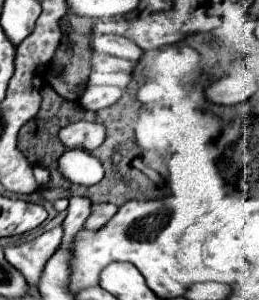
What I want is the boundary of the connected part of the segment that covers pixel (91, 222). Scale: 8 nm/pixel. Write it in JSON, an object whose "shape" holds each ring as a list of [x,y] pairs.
{"shape":[[[93,203],[91,215],[85,221],[85,227],[87,229],[99,229],[99,225],[105,225],[107,219],[115,215],[115,209],[117,209],[117,205],[113,205],[113,203]]]}

